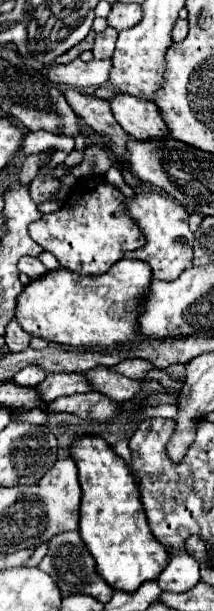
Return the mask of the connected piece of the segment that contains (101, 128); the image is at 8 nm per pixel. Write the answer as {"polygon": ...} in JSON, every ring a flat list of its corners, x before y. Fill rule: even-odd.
{"polygon":[[68,87,64,91,64,97,68,105,72,105,74,113,96,133,110,137,110,147,116,155,124,153,124,145,130,139,128,133,118,125,118,121,112,117,108,101,96,97,94,93,80,93,78,89]]}

